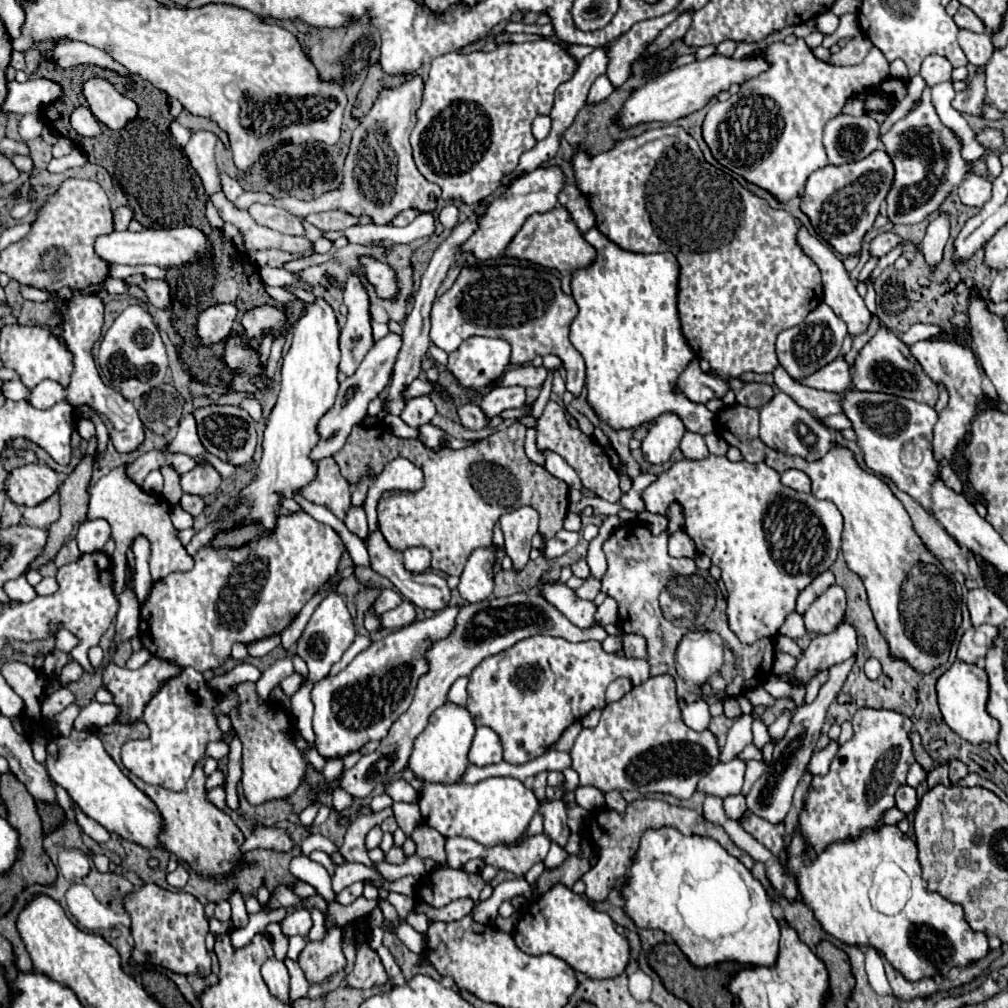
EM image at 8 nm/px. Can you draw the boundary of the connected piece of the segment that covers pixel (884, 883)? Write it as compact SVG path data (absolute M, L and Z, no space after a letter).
M744 812L740 818L740 826L752 834L758 842L762 842L774 856L780 856L786 852L786 872L790 876L796 876L796 884L800 888L800 894L804 902L814 910L816 920L822 924L822 928L846 942L846 944L868 944L880 950L886 960L900 970L906 980L920 980L926 976L942 976L948 974L952 966L968 966L988 952L988 940L986 934L974 932L968 922L964 920L964 912L960 904L954 904L946 898L942 898L938 892L930 892L926 888L926 880L920 876L918 866L918 850L912 838L898 828L898 826L886 826L880 828L864 828L856 840L842 840L836 844L828 844L822 852L816 852L806 836L802 834L800 824L794 828L792 840L788 846L784 846L786 828L784 822L780 824L768 824L768 820L760 820L760 816L752 816L752 812Z

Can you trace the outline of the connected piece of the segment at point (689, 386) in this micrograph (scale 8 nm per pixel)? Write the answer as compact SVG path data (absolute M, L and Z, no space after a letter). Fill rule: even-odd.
M694 358L692 364L688 364L688 368L680 374L680 380L676 380L676 388L680 388L688 400L706 404L712 398L722 398L728 384L720 378L704 374L700 370L700 358Z

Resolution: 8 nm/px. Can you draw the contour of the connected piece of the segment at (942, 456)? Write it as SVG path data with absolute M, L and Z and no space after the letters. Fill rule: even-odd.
M926 340L926 342L916 342L910 346L912 356L918 360L918 364L922 366L922 370L938 384L942 384L944 388L948 388L950 392L950 400L946 404L946 408L938 414L938 422L934 426L934 440L932 440L932 452L936 456L938 462L938 472L940 472L940 464L942 460L952 462L952 456L956 452L956 448L964 442L968 424L974 418L976 412L976 404L978 400L984 396L980 384L982 384L982 374L980 374L980 364L976 360L976 354L972 352L972 348L960 346L956 342L944 342L944 340Z

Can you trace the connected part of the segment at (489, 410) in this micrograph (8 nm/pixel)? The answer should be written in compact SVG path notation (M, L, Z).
M492 388L486 398L482 398L480 408L488 416L496 416L506 408L522 408L526 402L526 388Z

